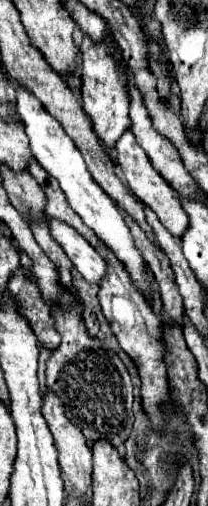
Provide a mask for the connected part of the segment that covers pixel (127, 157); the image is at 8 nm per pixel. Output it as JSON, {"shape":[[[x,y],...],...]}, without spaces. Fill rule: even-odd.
{"shape":[[[125,131],[123,137],[117,141],[117,165],[119,165],[119,171],[127,183],[127,187],[131,189],[131,193],[143,203],[147,205],[157,217],[159,221],[167,227],[167,231],[175,237],[181,237],[189,225],[189,219],[187,219],[187,213],[185,209],[181,207],[181,201],[177,197],[177,193],[169,187],[169,183],[153,169],[147,153],[139,147],[139,143],[135,141],[135,135],[131,131]]]}

